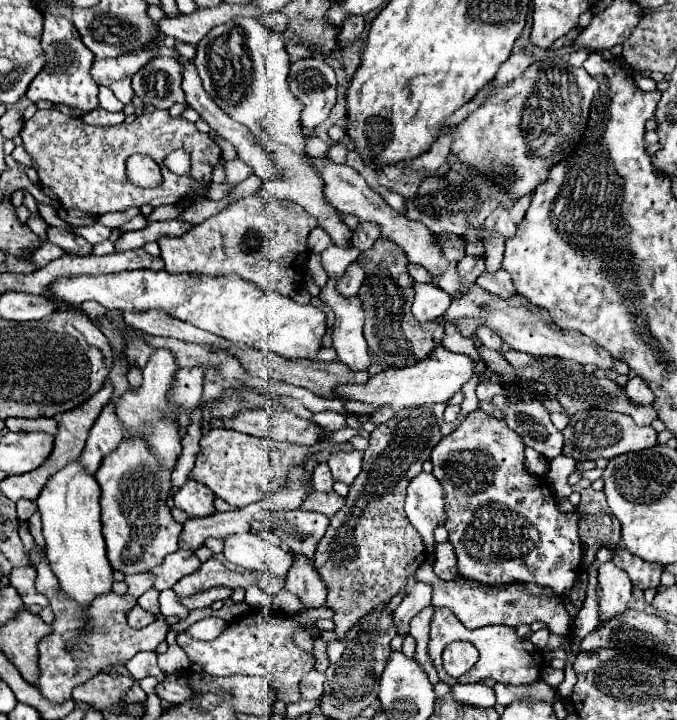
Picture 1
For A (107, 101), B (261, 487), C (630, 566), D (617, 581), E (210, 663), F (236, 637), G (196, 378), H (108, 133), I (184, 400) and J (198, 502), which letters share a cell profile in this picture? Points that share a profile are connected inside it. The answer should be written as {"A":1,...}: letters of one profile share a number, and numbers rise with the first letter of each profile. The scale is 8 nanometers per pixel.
{"A":1,"B":2,"C":3,"D":4,"E":5,"F":5,"G":6,"H":7,"I":6,"J":8}

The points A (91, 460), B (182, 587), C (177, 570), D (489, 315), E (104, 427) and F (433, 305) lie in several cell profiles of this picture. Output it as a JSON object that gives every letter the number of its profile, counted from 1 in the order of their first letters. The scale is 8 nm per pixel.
{"A":1,"B":2,"C":3,"D":4,"E":1,"F":5}

